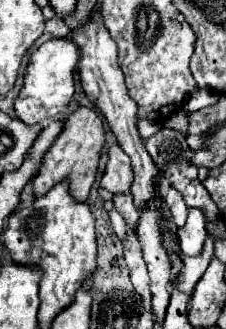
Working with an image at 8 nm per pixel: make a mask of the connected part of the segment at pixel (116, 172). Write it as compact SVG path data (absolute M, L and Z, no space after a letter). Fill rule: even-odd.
M111 146L109 162L101 178L101 188L109 190L111 194L127 194L131 190L131 180L131 160L127 160L127 154L119 146Z

